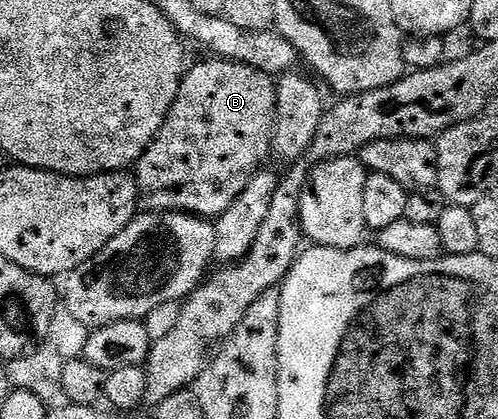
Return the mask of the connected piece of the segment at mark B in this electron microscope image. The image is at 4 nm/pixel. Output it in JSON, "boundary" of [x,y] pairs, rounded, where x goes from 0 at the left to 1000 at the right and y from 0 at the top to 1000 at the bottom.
{"boundary":[[[420,141],[406,143],[400,153],[386,155],[384,162],[380,155],[371,165],[357,205],[357,224],[349,234],[349,248],[341,255],[341,270],[333,274],[333,286],[325,294],[325,305],[319,315],[309,322],[305,341],[293,351],[291,363],[285,365],[285,375],[277,379],[273,394],[273,437],[281,451],[283,475],[293,487],[291,494],[295,499],[315,501],[319,508],[380,506],[408,520],[436,520],[446,513],[450,501],[458,501],[458,492],[466,492],[466,482],[490,453],[490,444],[520,399],[518,379],[526,372],[526,353],[530,363],[530,346],[536,341],[538,317],[546,294],[546,270],[550,265],[550,191],[536,172],[514,167],[496,153],[480,153],[476,143]]]}

